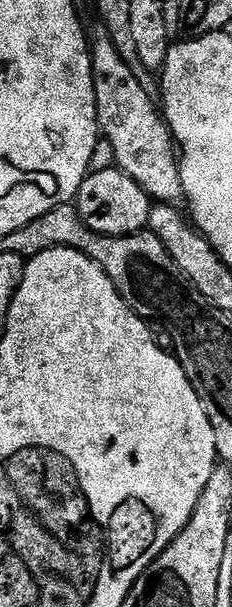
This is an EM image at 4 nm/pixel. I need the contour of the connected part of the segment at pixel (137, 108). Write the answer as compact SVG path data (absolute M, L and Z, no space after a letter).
M96 27L91 46L91 69L97 102L99 131L105 144L115 155L114 167L123 171L148 193L152 201L178 205L184 199L183 183L179 173L177 145L171 127L157 107L156 101L137 82L137 74L129 70L117 47L107 36L104 27Z

